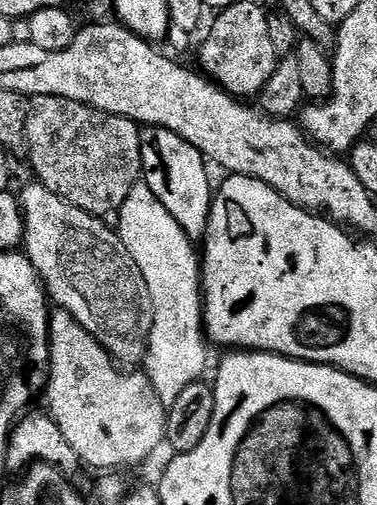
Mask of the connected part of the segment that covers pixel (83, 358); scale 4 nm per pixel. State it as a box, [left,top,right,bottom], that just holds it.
[44,310,167,470]

